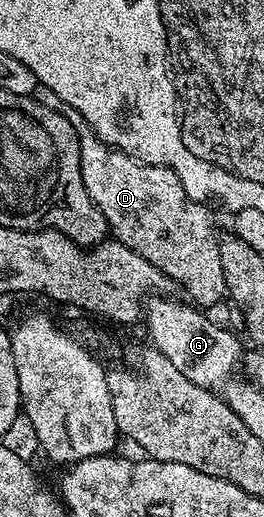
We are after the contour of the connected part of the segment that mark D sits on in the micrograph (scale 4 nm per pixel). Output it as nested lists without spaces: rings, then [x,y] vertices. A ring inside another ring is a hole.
[[[83,126],[78,133],[80,141],[80,173],[84,177],[84,189],[92,197],[100,213],[106,218],[109,234],[118,242],[128,245],[132,253],[140,253],[144,261],[156,265],[160,273],[166,275],[171,284],[179,283],[187,291],[189,302],[202,309],[211,309],[221,299],[227,298],[224,285],[224,268],[220,265],[219,232],[214,232],[214,219],[210,216],[211,208],[205,203],[196,203],[184,193],[180,177],[167,167],[157,167],[151,163],[141,163],[117,151],[104,142],[91,127]]]

